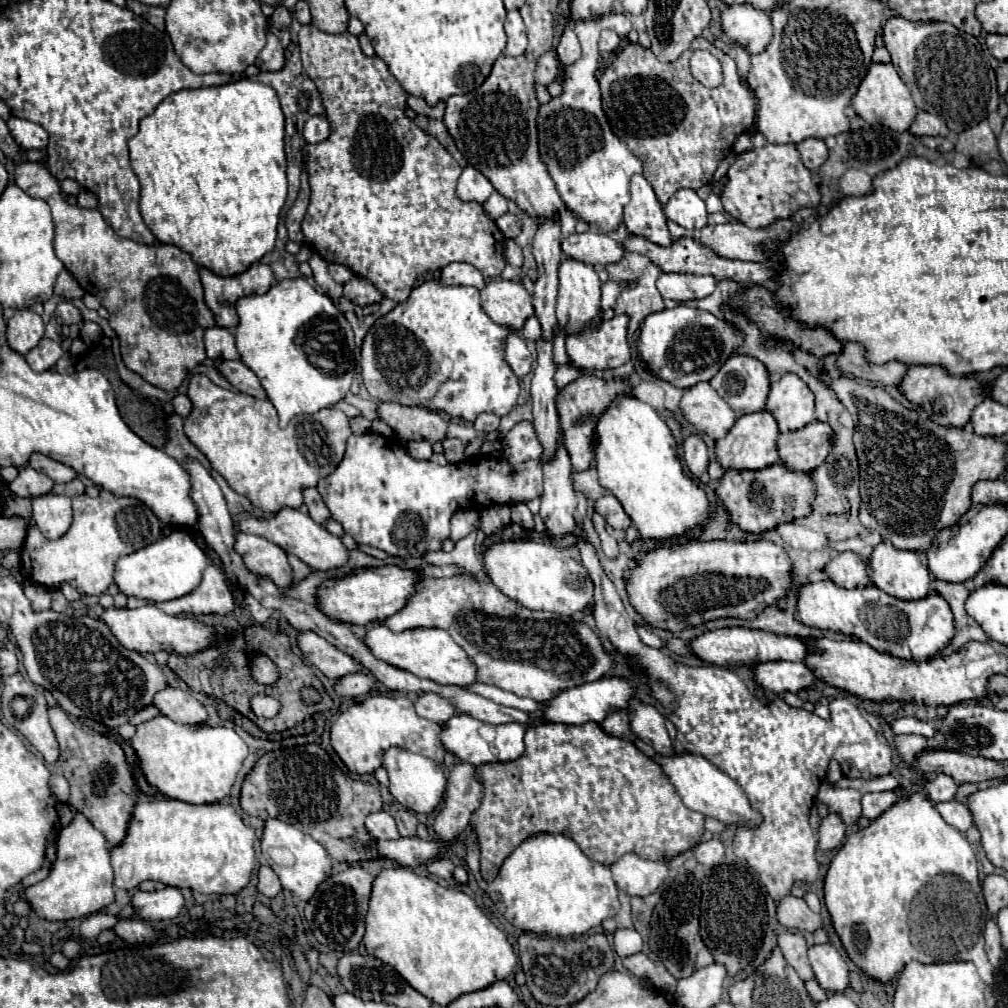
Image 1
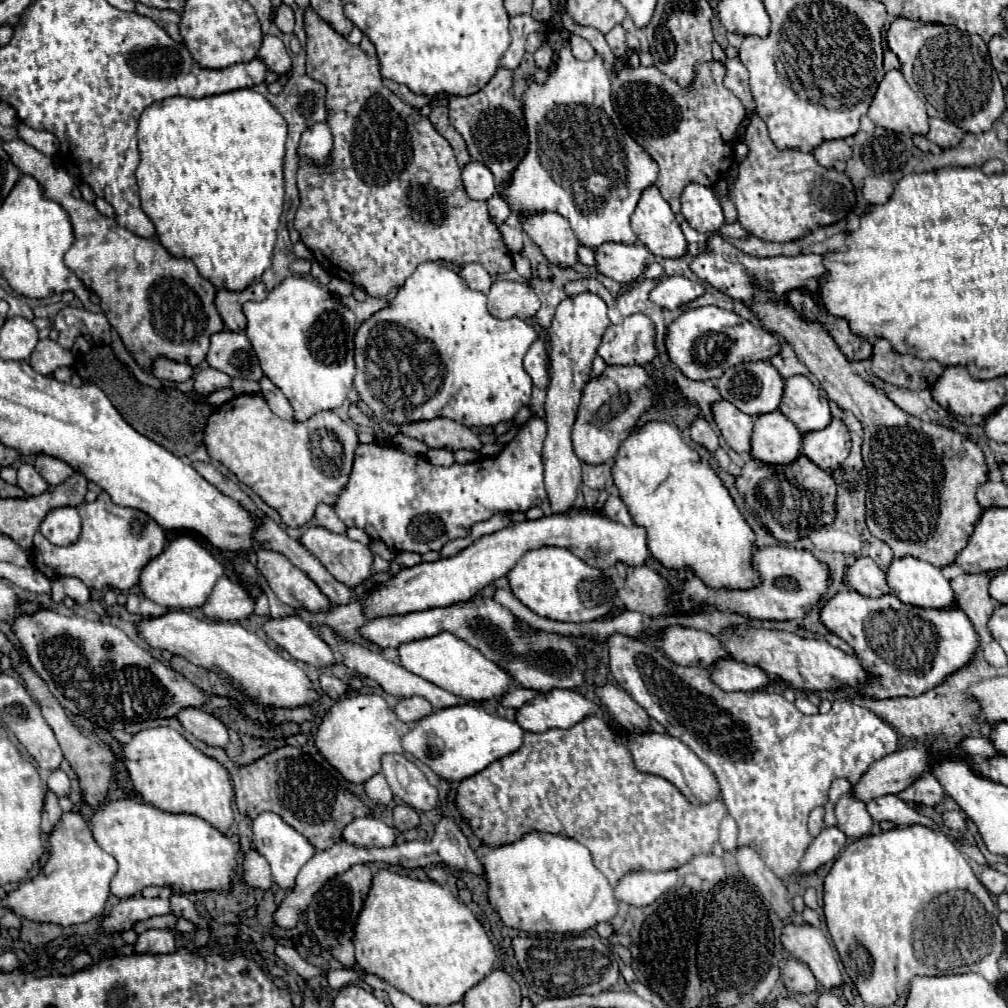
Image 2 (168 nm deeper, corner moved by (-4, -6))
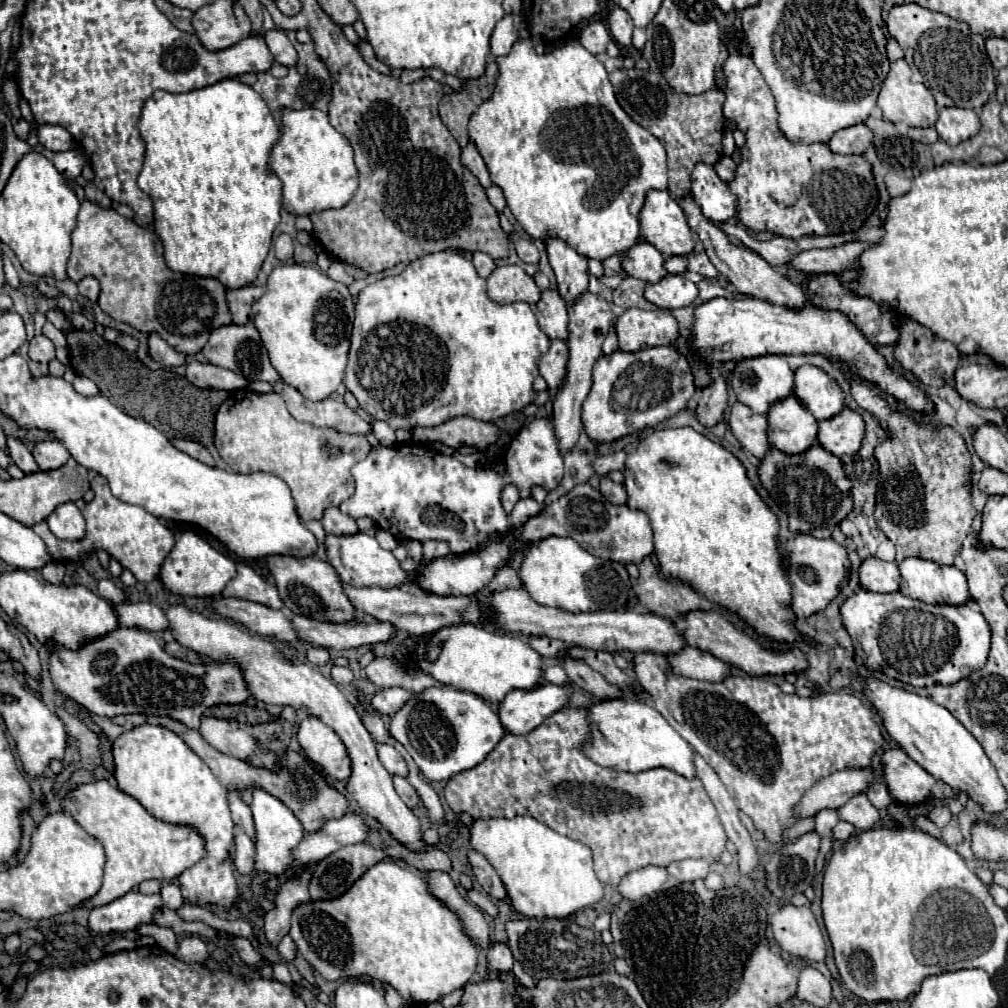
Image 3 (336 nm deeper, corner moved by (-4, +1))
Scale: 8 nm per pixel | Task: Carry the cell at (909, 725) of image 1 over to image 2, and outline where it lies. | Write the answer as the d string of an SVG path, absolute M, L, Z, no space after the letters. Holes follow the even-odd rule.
M979 736L979 738L963 738L961 744L959 744L959 748L961 748L965 754L969 754L969 756L979 756L981 759L997 754L995 748L993 748L993 744L991 744L987 738L983 738L983 736Z

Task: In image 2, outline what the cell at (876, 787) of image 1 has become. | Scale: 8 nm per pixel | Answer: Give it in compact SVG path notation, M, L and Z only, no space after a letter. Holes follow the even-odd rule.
M925 774L915 782L911 788L905 788L897 797L903 802L913 802L913 804L925 804L925 806L937 806L945 800L945 790L939 784L939 780L933 774Z

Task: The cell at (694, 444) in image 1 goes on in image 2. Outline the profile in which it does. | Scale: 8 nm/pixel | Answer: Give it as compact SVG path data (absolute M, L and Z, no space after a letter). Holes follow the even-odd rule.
M695 420L695 422L691 424L689 432L691 432L691 440L693 440L695 444L703 446L705 450L713 452L713 450L719 448L717 434L715 434L715 430L711 428L711 424L709 424L707 420Z

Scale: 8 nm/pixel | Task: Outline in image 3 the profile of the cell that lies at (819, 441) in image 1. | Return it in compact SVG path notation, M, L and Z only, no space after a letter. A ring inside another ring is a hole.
M845 407L835 417L819 423L817 441L837 457L857 453L863 437L865 437L865 421L857 411L849 407Z

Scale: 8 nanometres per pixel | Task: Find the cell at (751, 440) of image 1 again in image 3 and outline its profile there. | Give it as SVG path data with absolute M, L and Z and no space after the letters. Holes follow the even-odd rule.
M795 395L777 401L769 409L767 421L769 441L783 453L803 453L817 441L819 423Z

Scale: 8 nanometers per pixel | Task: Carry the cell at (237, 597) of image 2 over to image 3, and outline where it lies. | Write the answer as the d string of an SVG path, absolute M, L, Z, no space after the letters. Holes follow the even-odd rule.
M239 565L237 577L229 581L229 585L223 591L225 597L239 597L247 601L255 601L261 605L267 605L271 609L283 609L283 601L279 599L277 587L267 583L261 575L257 575L251 567Z

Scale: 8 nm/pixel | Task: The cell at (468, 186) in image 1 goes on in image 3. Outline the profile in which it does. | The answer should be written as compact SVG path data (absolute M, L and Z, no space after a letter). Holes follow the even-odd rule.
M469 141L469 143L463 147L461 161L463 161L463 165L479 179L479 183L481 183L485 189L491 185L491 177L489 177L489 171L487 171L487 167L485 167L485 161L483 161L483 157L479 155L479 151L477 151L477 147L475 147L473 141Z

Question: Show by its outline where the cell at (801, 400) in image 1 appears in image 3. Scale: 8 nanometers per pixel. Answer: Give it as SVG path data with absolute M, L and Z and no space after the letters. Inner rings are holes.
M803 365L795 371L795 395L817 421L825 421L845 407L845 393L837 381L815 365Z

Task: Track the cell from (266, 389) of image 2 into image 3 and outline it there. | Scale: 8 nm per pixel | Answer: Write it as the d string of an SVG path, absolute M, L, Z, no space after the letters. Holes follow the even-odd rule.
M287 385L283 389L283 399L287 401L289 413L297 421L305 421L315 427L331 427L335 431L355 433L355 435L365 435L371 431L371 423L367 423L353 409L349 409L341 401L335 401L333 397L311 401L305 399L297 389Z

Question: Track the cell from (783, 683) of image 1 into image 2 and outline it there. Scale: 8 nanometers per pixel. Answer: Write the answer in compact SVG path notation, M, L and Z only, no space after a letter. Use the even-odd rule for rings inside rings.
M733 658L727 660L723 668L711 668L711 670L713 670L715 684L719 684L719 688L727 692L731 690L757 692L757 690L771 688L773 684L777 684L777 680L771 678L767 672L763 672L759 666L737 662Z

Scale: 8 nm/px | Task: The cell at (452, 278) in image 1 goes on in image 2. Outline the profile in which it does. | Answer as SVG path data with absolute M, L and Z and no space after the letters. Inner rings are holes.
M465 264L459 270L459 276L471 290L479 290L483 294L489 294L491 288L491 276L481 264Z

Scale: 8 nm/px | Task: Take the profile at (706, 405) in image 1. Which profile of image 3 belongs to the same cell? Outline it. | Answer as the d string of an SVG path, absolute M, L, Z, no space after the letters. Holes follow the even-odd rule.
M737 403L731 407L729 427L733 435L739 439L743 449L757 459L763 459L765 453L771 449L767 441L767 417L757 415L751 407Z

